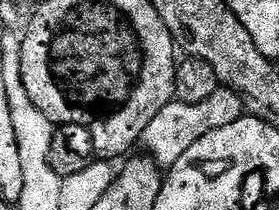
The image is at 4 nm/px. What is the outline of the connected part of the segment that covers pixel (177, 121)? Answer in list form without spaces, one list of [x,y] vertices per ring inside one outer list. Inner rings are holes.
[[[223,86],[214,90],[214,94],[210,94],[210,98],[206,98],[203,102],[187,104],[173,99],[172,103],[162,106],[162,110],[158,110],[158,114],[154,117],[154,122],[146,126],[142,144],[143,147],[148,147],[145,148],[147,155],[151,156],[161,169],[170,170],[174,162],[178,162],[178,158],[182,158],[182,154],[186,154],[186,150],[190,150],[194,142],[198,142],[198,138],[206,138],[206,134],[222,130],[222,126],[230,126],[230,122],[238,122],[243,115],[245,115],[244,104],[238,98],[238,94]]]

